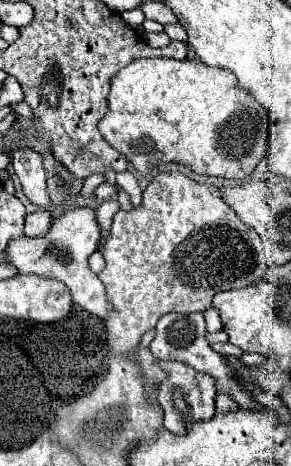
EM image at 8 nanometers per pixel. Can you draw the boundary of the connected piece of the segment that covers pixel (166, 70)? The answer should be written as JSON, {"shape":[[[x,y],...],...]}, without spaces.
{"shape":[[[141,58],[141,60],[133,60],[129,66],[125,66],[123,70],[119,70],[113,76],[113,80],[111,80],[111,92],[109,92],[109,112],[99,122],[99,130],[101,130],[103,138],[115,150],[123,152],[127,156],[127,160],[135,166],[135,170],[139,170],[145,176],[149,174],[151,166],[155,166],[159,162],[181,162],[181,164],[189,166],[193,172],[197,172],[197,174],[209,174],[209,176],[221,176],[221,178],[245,178],[245,176],[249,176],[253,172],[253,168],[259,164],[259,160],[267,152],[267,138],[271,134],[271,120],[269,120],[267,110],[263,106],[259,106],[259,102],[255,102],[255,98],[251,98],[251,94],[247,94],[245,90],[239,90],[239,84],[235,82],[235,74],[231,74],[229,70],[205,66],[203,62],[199,62],[195,58],[185,58],[185,60],[173,60],[173,58]]]}

